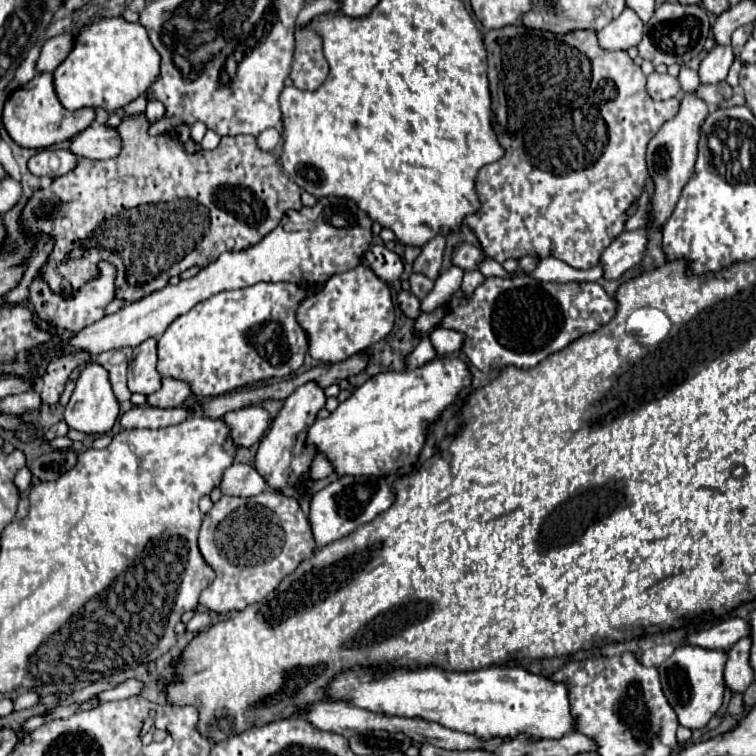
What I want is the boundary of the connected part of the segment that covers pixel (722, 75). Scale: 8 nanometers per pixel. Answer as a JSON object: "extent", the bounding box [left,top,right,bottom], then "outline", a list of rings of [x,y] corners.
{"extent":[699,46,735,84],"outline":[[[715,46],[701,62],[699,76],[701,84],[717,84],[727,78],[727,72],[735,60],[735,52],[731,46]]]}

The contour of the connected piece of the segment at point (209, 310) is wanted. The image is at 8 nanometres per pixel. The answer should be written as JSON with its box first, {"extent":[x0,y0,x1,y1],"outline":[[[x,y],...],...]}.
{"extent":[157,282,311,398],"outline":[[[259,282],[203,300],[173,320],[159,338],[157,372],[163,378],[187,382],[197,398],[219,396],[257,380],[293,374],[307,352],[307,336],[295,320],[295,310],[311,292],[291,282]]]}

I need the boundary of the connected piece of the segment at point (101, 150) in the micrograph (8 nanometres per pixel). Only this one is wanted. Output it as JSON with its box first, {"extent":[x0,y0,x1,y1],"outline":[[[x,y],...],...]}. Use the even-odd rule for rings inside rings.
{"extent":[69,126,121,160],"outline":[[[89,126],[87,130],[79,132],[75,138],[71,138],[69,152],[73,152],[77,158],[89,158],[89,160],[103,160],[113,158],[121,150],[121,140],[115,128],[107,126]]]}

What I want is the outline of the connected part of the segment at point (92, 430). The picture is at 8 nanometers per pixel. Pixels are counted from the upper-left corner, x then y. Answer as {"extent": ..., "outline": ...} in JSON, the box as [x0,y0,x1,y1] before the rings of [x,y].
{"extent":[65,364,119,436],"outline":[[[87,364],[85,370],[81,372],[81,376],[77,380],[77,386],[71,394],[71,400],[65,408],[65,424],[71,430],[101,436],[101,434],[107,434],[113,428],[117,416],[119,416],[119,402],[113,396],[107,372],[99,364]]]}

